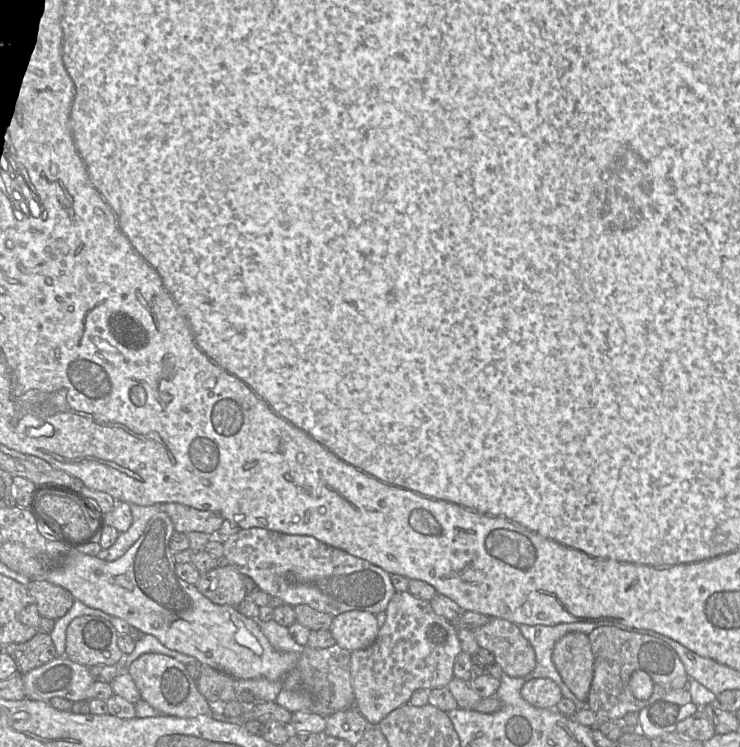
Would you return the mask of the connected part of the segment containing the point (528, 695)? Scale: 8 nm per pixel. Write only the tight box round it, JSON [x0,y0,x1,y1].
[521,678,564,709]

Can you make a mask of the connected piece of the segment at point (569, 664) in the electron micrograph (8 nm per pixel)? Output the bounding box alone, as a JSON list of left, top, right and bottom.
[553,632,593,703]

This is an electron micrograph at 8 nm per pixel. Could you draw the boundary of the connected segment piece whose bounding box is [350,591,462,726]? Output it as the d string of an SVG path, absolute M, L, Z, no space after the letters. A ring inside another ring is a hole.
M409 591L396 592L385 612L387 619L376 640L350 656L355 708L370 726L377 726L394 709L408 703L415 690L448 686L454 678L454 661L462 651L457 627L435 613L427 600Z

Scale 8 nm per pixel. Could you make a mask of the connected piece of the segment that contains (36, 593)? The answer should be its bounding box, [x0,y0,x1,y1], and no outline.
[26,579,74,620]

